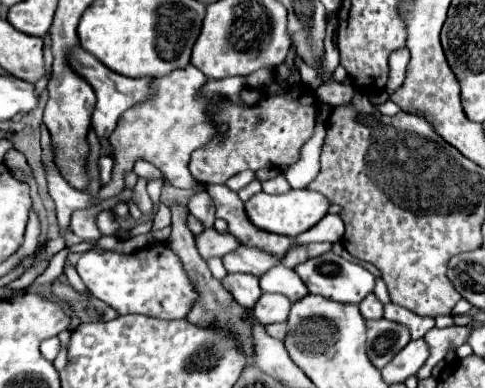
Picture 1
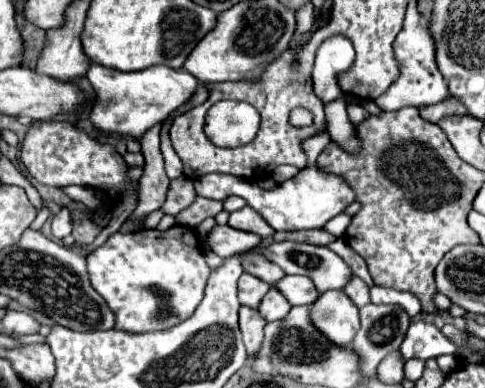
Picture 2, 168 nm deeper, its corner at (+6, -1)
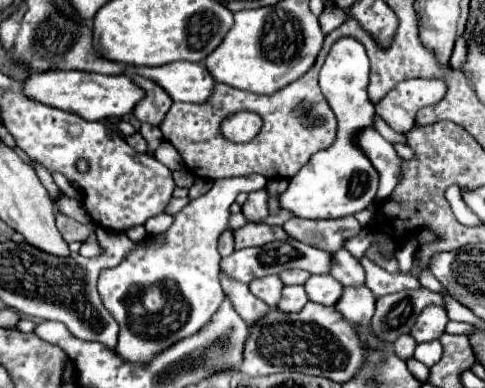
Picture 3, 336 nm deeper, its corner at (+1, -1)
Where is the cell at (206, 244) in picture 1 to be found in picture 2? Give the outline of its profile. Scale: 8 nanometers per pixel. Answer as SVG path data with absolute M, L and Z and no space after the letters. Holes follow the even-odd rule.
M215 226L207 238L209 238L209 248L221 258L247 252L263 240L263 238L257 238L257 234L233 230L231 226Z

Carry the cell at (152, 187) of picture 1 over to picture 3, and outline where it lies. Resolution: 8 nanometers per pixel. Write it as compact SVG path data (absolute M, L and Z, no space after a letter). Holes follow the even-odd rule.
M170 62L158 68L134 68L128 66L124 70L126 76L144 76L158 84L174 102L206 102L212 94L214 78L210 72L198 62Z

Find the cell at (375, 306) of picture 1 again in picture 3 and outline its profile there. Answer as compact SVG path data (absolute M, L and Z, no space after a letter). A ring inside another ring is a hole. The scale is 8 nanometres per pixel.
M338 250L334 254L334 270L330 274L342 284L342 286L362 286L366 282L366 272L360 266L360 262L348 252L348 250Z

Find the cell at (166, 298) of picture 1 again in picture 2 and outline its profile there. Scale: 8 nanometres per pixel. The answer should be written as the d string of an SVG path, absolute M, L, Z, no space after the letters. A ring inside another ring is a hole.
M179 224L167 232L115 232L87 256L87 266L93 288L115 314L113 328L125 332L153 332L177 326L197 310L209 278L209 266L195 230Z

